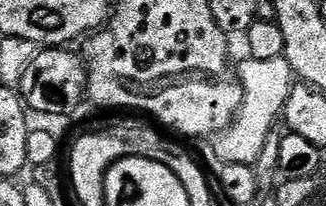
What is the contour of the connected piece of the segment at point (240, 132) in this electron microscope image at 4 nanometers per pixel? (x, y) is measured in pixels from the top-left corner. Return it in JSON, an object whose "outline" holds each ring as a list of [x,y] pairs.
{"outline":[[[285,57],[264,61],[255,58],[244,60],[240,68],[238,67],[238,79],[243,94],[241,108],[230,126],[215,135],[211,141],[214,154],[223,165],[228,163],[254,165],[266,142],[268,132],[283,113],[290,95],[292,71]]]}

